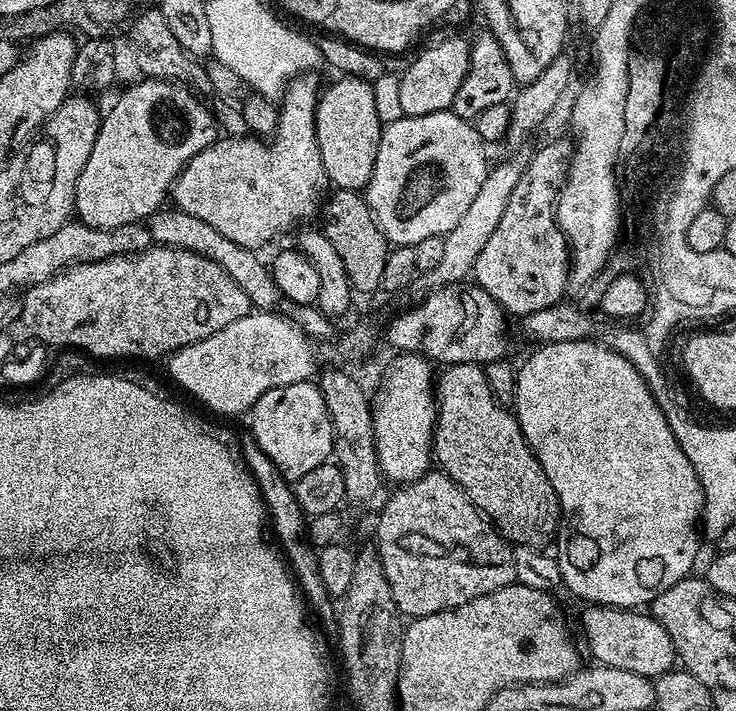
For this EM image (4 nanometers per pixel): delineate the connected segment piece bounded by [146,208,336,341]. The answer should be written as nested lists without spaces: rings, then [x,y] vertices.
[[[161,208],[155,214],[149,216],[146,221],[146,227],[155,243],[186,248],[192,252],[202,253],[204,257],[218,262],[234,278],[234,282],[237,282],[238,286],[246,291],[247,297],[250,298],[252,306],[257,311],[279,312],[281,316],[286,317],[292,324],[296,324],[299,329],[302,329],[305,334],[311,336],[314,340],[320,341],[335,337],[336,329],[334,330],[333,326],[335,323],[325,316],[317,305],[296,303],[292,299],[282,296],[272,278],[267,263],[265,261],[263,263],[253,249],[238,246],[237,243],[231,242],[208,223],[202,222],[200,218],[196,218],[194,215],[188,215],[185,211],[177,208],[169,209]]]

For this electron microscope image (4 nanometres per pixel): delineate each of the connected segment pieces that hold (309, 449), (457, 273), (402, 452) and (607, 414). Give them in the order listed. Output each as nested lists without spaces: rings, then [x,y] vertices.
[[[303,380],[290,386],[266,390],[266,394],[254,402],[251,416],[250,431],[258,446],[266,450],[270,462],[278,466],[278,470],[289,482],[302,478],[302,474],[310,474],[314,466],[329,463],[332,456],[332,423],[319,383]]]
[[[522,154],[522,156],[512,156],[501,164],[493,163],[489,167],[486,182],[482,182],[482,190],[478,190],[478,195],[466,210],[462,222],[458,222],[458,226],[454,226],[454,230],[450,230],[444,237],[442,259],[439,260],[438,266],[429,268],[423,273],[422,284],[424,280],[425,289],[441,288],[443,284],[461,283],[471,273],[478,254],[482,254],[482,246],[486,246],[490,234],[494,234],[494,229],[498,227],[498,222],[506,211],[506,202],[510,199],[510,193],[514,191],[514,186],[518,186],[518,178],[522,178],[527,165],[528,156]]]
[[[415,352],[396,354],[388,364],[376,400],[371,401],[376,457],[380,473],[393,485],[409,484],[422,478],[434,460],[436,430],[436,396],[434,395],[433,361]]]
[[[595,340],[582,341],[558,341],[553,344],[545,344],[537,347],[536,353],[525,362],[519,365],[516,374],[516,403],[514,405],[514,415],[518,426],[522,430],[522,434],[526,438],[526,442],[530,446],[530,450],[534,450],[534,454],[538,458],[538,462],[542,466],[542,470],[546,470],[546,478],[550,478],[550,486],[554,486],[554,494],[558,494],[558,502],[560,503],[560,527],[558,529],[558,545],[560,544],[560,552],[558,551],[558,559],[560,562],[560,578],[563,587],[569,588],[574,595],[580,600],[588,600],[589,605],[603,606],[606,608],[630,608],[633,610],[643,609],[645,606],[651,605],[654,598],[658,598],[658,594],[662,590],[670,590],[670,586],[674,586],[680,580],[689,579],[692,567],[696,564],[696,532],[698,536],[698,521],[702,516],[704,506],[704,495],[702,494],[702,486],[698,482],[698,474],[694,474],[694,466],[690,462],[690,458],[686,458],[686,454],[682,454],[682,446],[678,446],[678,438],[674,438],[674,430],[670,430],[670,422],[666,422],[666,414],[662,414],[662,410],[658,406],[658,402],[654,398],[654,394],[646,386],[646,382],[642,378],[642,374],[638,374],[638,370],[626,358],[622,358],[622,354],[618,354],[614,349],[608,347],[603,342]]]

